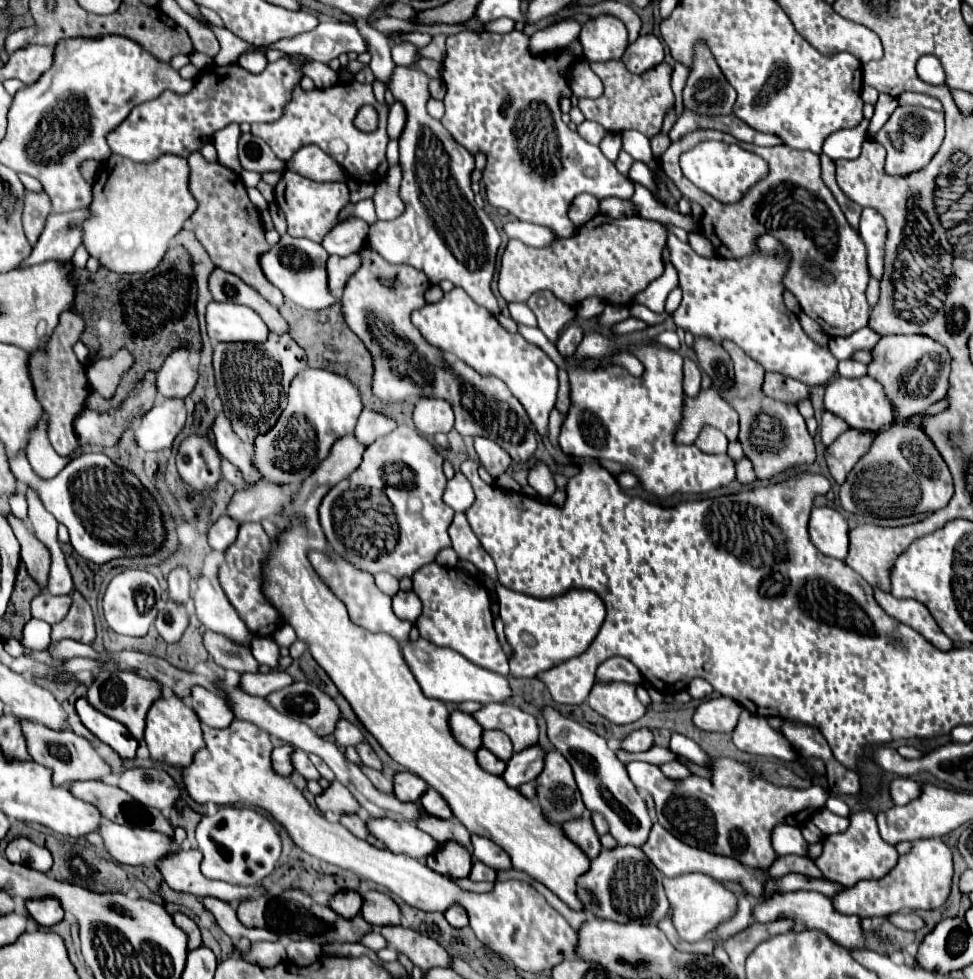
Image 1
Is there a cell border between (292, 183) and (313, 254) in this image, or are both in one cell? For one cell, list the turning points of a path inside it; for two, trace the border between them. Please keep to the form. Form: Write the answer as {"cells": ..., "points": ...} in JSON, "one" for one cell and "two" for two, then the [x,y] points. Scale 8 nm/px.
{"cells":"two","points":[[274,201],[279,204],[279,208],[285,213],[288,233],[291,236],[308,238],[309,240],[321,243]]}

